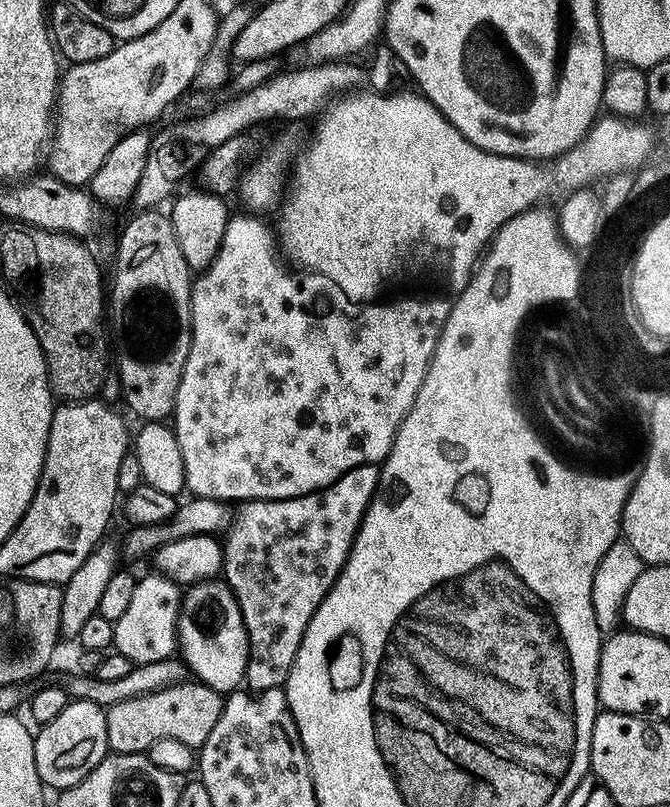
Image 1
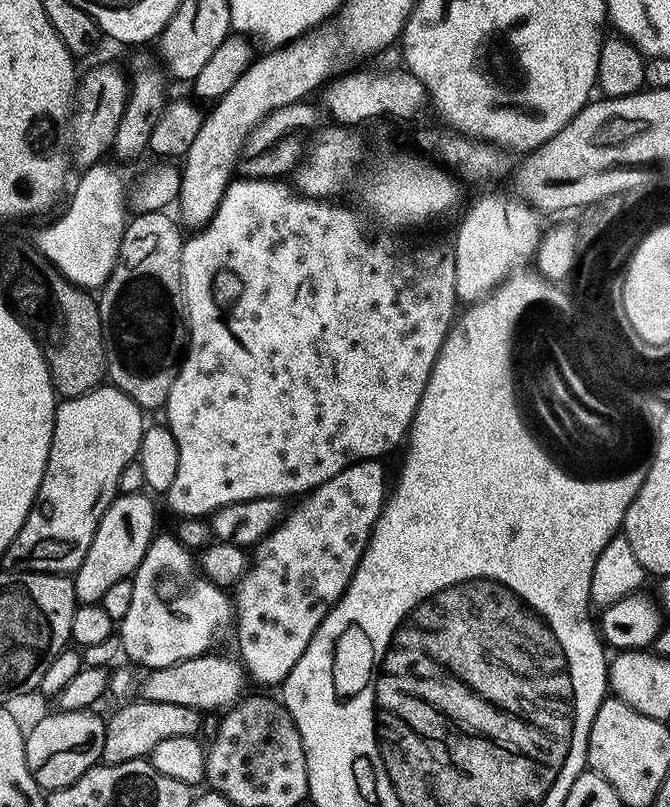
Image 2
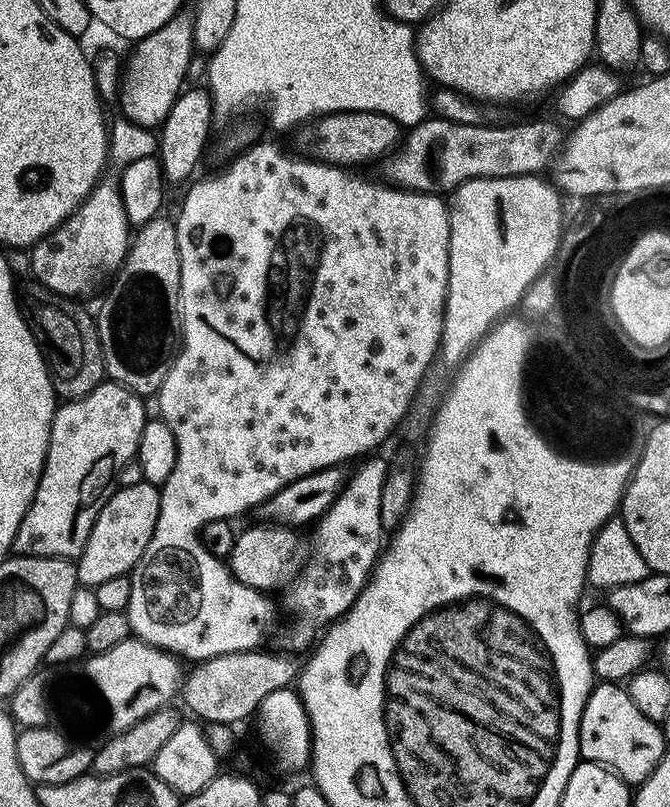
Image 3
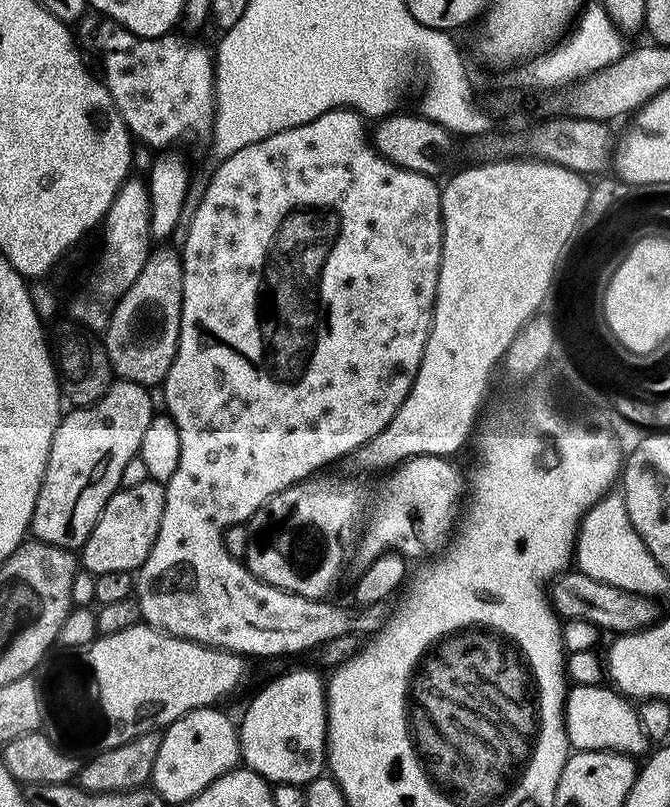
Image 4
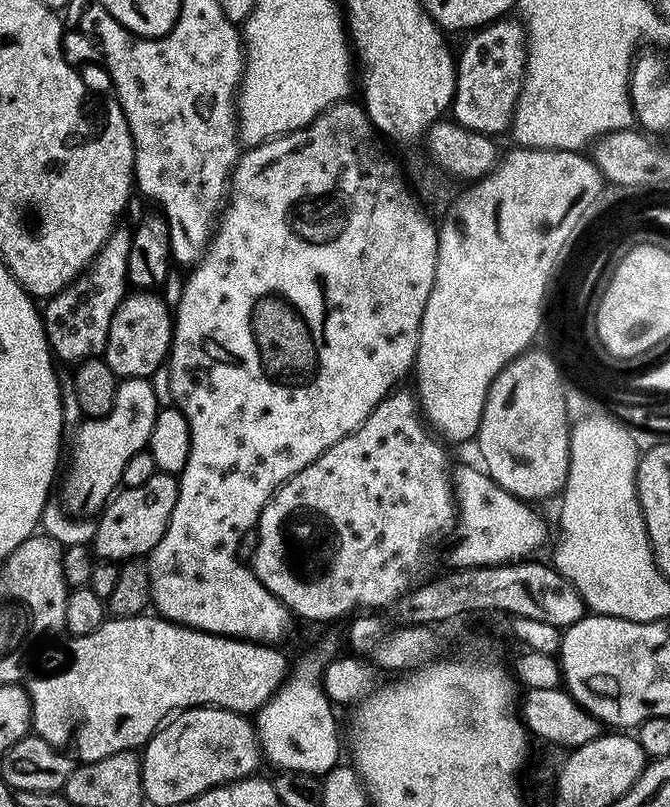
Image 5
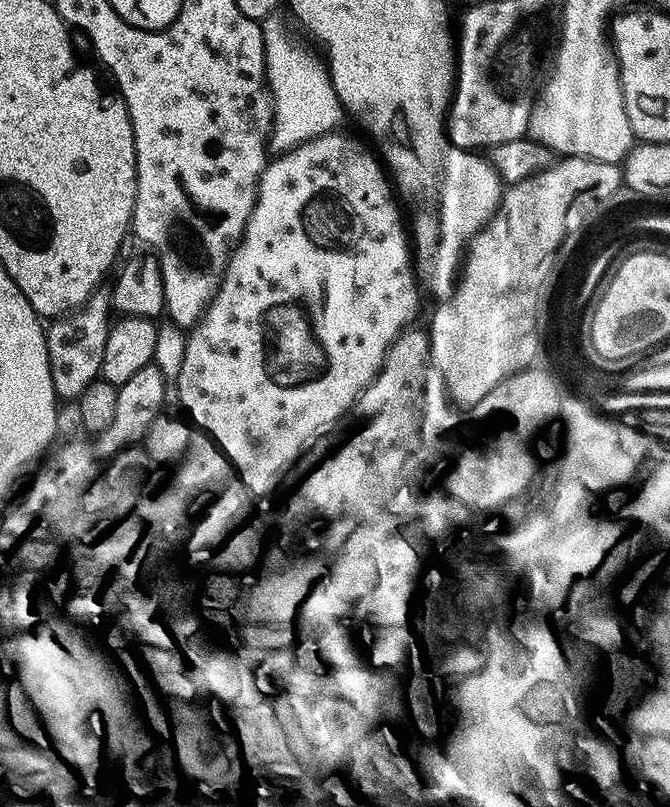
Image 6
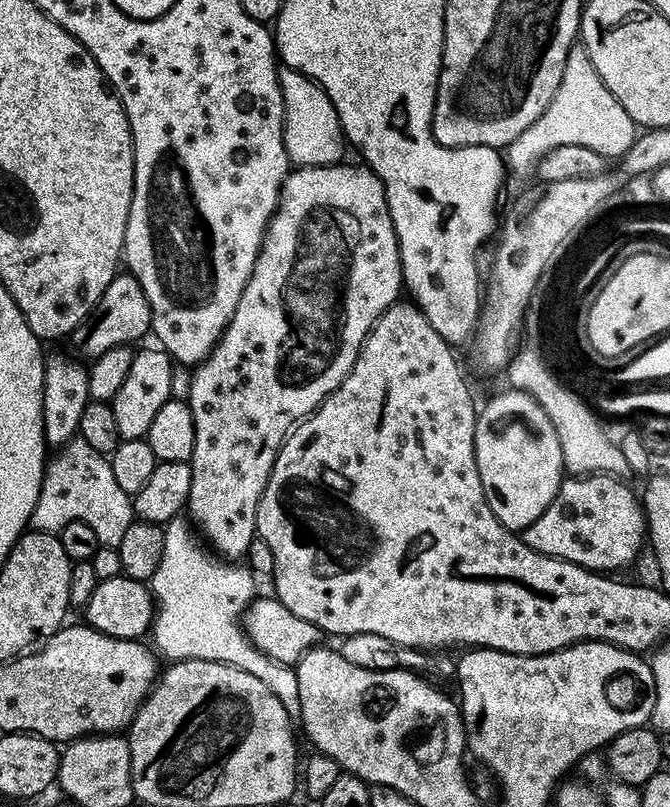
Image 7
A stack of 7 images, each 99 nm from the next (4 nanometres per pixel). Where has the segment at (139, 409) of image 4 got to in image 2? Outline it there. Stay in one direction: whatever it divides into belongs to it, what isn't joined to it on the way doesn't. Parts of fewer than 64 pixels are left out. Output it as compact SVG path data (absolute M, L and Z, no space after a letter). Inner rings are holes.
M97 386L86 394L69 396L57 403L44 477L22 530L18 530L12 545L8 547L6 559L9 569L72 574L82 558L86 558L86 550L90 550L90 542L94 542L94 530L98 530L102 514L106 514L110 502L118 495L118 478L123 467L137 459L146 427L145 413L125 392L115 386L104 387Z

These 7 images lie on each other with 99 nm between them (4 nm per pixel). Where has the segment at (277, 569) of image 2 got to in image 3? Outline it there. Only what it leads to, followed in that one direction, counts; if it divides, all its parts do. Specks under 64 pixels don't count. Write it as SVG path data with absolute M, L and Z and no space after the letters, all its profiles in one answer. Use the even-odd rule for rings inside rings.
M384 458L367 460L363 461L365 464L353 476L351 473L347 477L344 488L330 506L330 510L326 510L323 516L316 520L316 533L310 536L308 559L305 560L300 573L283 589L284 604L288 607L289 614L296 616L296 628L290 629L284 636L285 642L292 647L289 649L307 649L308 635L315 628L323 629L331 625L352 609L352 603L359 598L360 591L368 583L368 577L372 575L381 555L379 503L389 461Z

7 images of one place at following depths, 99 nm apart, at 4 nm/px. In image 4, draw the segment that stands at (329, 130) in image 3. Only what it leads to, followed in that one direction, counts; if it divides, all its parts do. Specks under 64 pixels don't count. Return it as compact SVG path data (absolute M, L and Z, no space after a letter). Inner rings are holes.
M400 110L395 114L377 119L375 124L370 132L370 143L390 162L394 162L406 170L421 172L424 176L433 178L443 177L457 167L457 137L453 133L447 132L437 120L428 120L419 114L411 116L410 113Z

